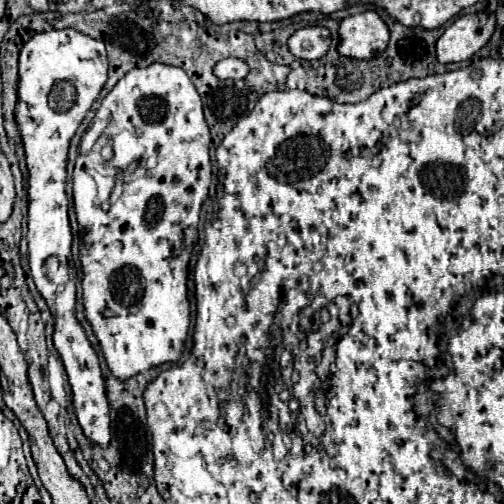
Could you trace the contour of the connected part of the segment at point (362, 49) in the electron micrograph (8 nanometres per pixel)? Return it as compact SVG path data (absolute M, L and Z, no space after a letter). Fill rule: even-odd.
M366 10L362 14L348 16L340 22L340 44L338 52L348 58L370 60L384 52L390 32L386 22L374 12Z

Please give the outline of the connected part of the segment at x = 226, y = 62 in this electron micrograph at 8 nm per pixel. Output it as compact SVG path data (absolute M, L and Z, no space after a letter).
M224 58L216 64L216 76L218 78L232 78L240 80L248 74L248 66L238 58Z

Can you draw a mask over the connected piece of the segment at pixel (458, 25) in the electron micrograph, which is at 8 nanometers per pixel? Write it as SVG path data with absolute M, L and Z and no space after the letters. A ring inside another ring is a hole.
M492 12L458 16L436 42L436 56L442 64L468 60L490 40L494 30L496 14Z

